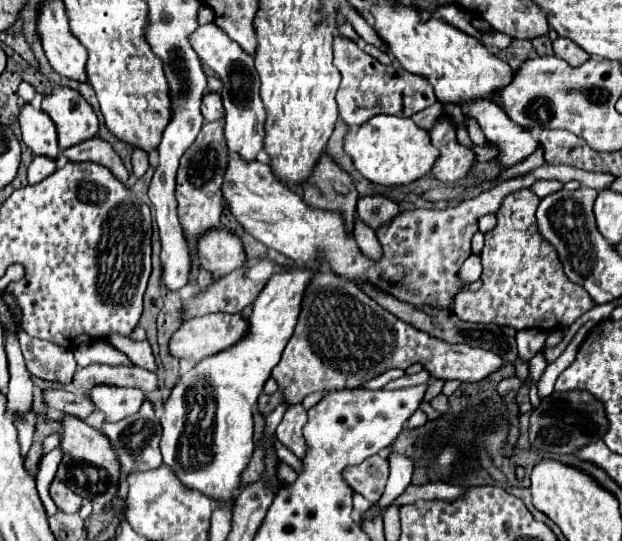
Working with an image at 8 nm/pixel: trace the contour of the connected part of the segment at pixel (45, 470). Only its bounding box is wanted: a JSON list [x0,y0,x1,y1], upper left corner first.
[36,434,63,516]

